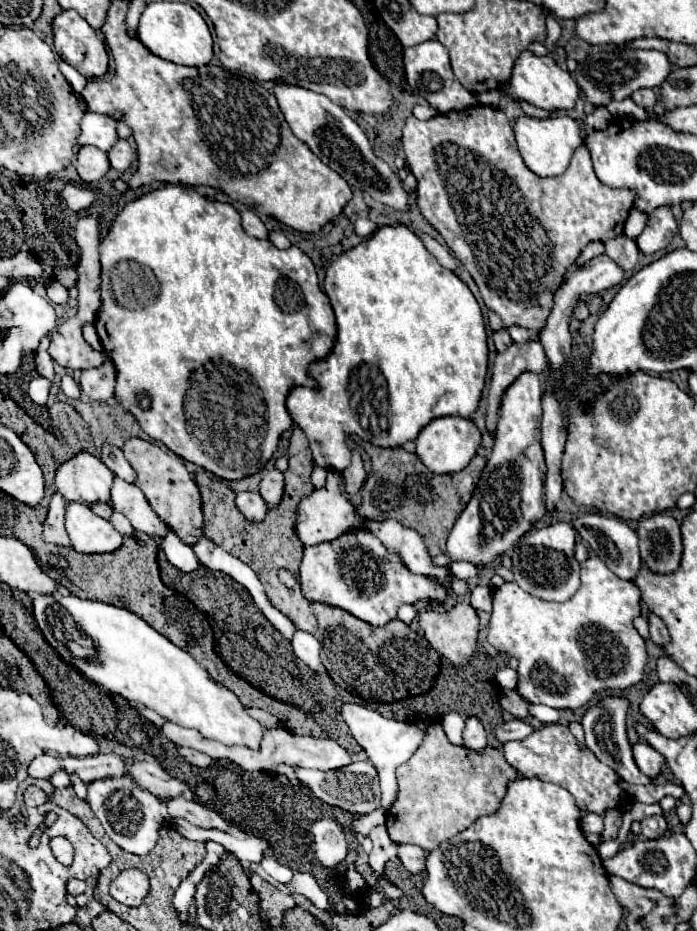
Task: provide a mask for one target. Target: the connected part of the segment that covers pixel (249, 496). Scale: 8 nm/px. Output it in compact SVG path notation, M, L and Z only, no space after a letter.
M238 492L236 506L248 520L254 520L254 522L264 520L264 516L268 514L268 504L260 496L260 492Z

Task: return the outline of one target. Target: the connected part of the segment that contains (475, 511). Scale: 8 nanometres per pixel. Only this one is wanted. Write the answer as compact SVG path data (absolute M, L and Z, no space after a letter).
M522 372L502 394L498 424L494 432L492 454L482 470L476 490L458 516L450 536L446 554L450 560L468 560L478 566L496 566L498 558L516 546L522 534L526 534L544 514L544 480L546 460L540 436L542 416L542 388L536 372Z

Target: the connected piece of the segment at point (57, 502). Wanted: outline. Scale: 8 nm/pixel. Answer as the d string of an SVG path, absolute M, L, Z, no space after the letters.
M54 494L50 498L50 508L48 508L48 516L44 520L44 540L52 542L52 544L60 544L60 546L70 546L68 534L64 530L64 512L66 512L66 502L62 500L60 494Z

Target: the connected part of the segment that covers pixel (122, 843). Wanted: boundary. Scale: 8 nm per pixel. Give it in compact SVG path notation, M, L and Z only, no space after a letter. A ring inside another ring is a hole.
M130 776L92 780L88 782L88 804L96 818L102 822L106 834L126 852L144 856L148 854L156 840L160 824L168 824L170 816L166 804L154 798L148 790L142 790ZM110 800L110 802L108 802Z

